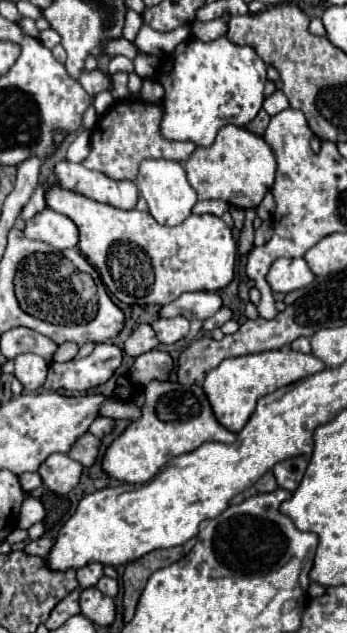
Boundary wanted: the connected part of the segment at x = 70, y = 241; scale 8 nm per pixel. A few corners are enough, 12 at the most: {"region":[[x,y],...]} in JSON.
{"region":[[51,208],[27,220],[27,238],[77,248],[75,222]]}

